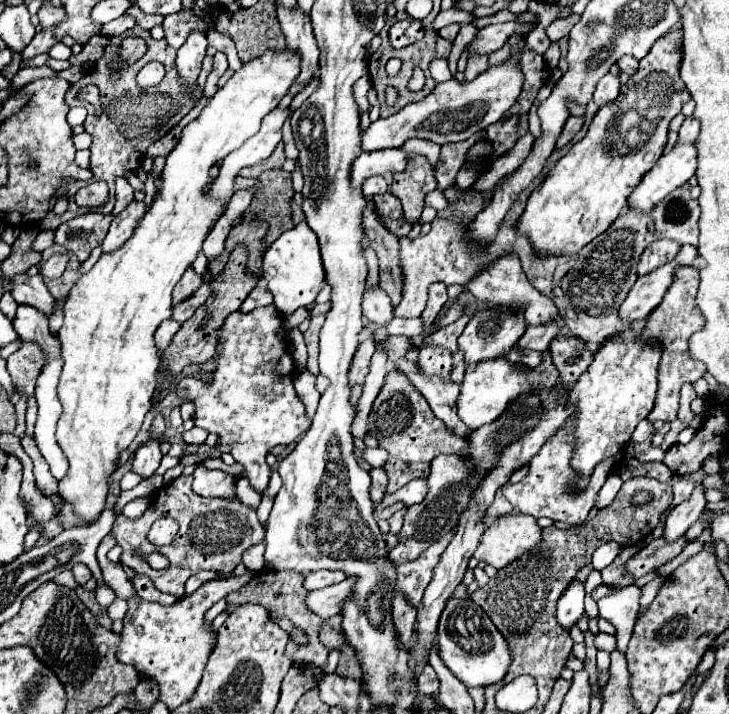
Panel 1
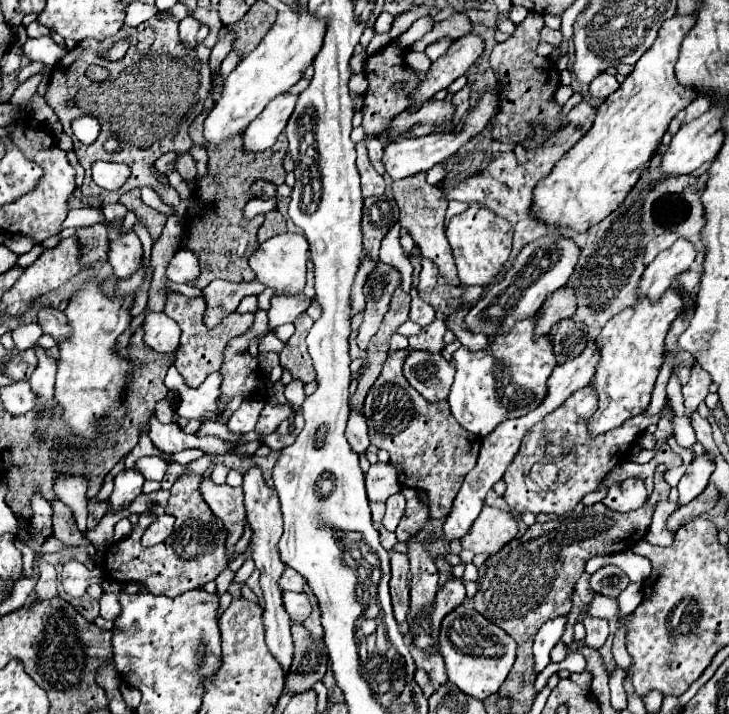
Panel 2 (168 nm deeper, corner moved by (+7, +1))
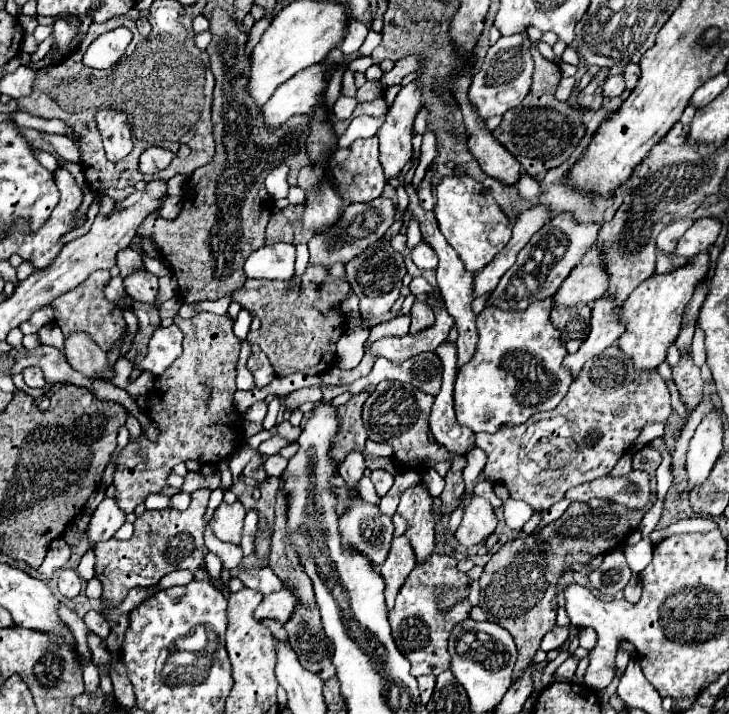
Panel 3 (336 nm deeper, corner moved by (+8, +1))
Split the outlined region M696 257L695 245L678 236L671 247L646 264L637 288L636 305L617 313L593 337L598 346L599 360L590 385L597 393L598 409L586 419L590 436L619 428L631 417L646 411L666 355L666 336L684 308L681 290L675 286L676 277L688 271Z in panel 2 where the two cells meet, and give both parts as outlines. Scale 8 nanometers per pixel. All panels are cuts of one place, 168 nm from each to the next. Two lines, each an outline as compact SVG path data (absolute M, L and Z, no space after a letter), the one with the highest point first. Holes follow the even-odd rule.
M678 236L671 247L646 264L637 288L638 299L647 298L657 302L659 297L664 296L667 288L677 285L677 275L688 271L696 257L695 245Z
M671 286L657 302L638 299L636 305L617 313L593 337L598 346L599 360L590 385L597 393L598 409L586 419L590 436L619 428L631 417L646 411L666 355L666 336L683 308L681 290Z

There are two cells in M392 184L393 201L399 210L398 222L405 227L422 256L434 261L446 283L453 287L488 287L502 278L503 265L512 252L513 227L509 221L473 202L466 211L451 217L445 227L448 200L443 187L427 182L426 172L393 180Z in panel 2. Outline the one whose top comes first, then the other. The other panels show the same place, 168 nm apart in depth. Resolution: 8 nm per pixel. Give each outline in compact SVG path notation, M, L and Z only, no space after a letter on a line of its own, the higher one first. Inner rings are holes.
M426 172L417 173L405 177L405 179L393 180L392 184L393 201L398 206L398 222L401 227L405 227L422 256L434 261L440 275L447 281L446 283L459 287L461 283L452 247L445 235L445 211L448 208L448 200L443 192L443 187L429 184L426 180Z
M477 202L468 206L463 213L451 217L445 227L445 235L452 247L461 285L488 287L502 278L503 265L512 252L513 227L509 221Z

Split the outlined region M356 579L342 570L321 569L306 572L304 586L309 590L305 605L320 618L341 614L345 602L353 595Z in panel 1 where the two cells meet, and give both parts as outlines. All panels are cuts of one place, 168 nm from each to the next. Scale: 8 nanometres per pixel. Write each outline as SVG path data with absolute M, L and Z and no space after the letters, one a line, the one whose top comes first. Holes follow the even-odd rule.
M321 569L306 572L304 586L307 590L322 589L333 584L343 582L347 574L342 570Z
M346 577L343 582L309 591L305 598L305 605L313 613L318 614L320 618L330 618L341 614L345 602L349 601L353 595L353 589L356 585L356 579Z

